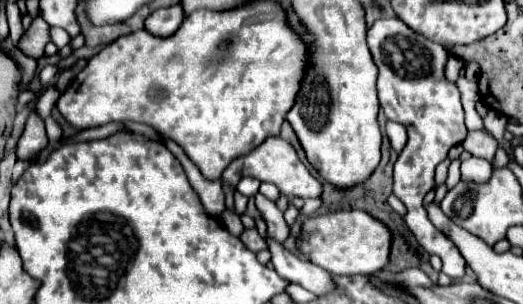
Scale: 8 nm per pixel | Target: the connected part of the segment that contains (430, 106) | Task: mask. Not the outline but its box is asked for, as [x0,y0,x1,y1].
[367,18,467,280]

